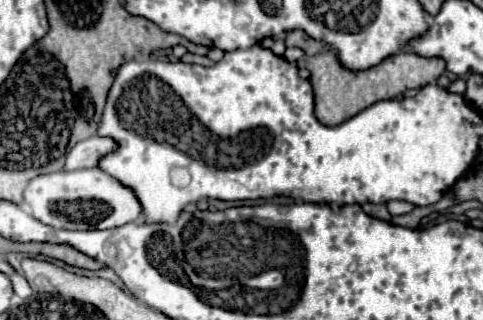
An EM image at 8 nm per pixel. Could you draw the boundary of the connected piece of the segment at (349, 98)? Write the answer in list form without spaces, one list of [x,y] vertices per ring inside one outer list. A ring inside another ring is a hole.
[[[334,49],[316,53],[312,57],[304,55],[302,61],[306,61],[306,69],[310,71],[310,83],[314,89],[314,115],[324,125],[340,125],[376,101],[394,99],[406,89],[418,89],[434,83],[444,71],[444,59],[426,59],[412,51],[390,55],[390,59],[384,59],[378,63],[378,67],[370,67],[366,71],[350,71],[342,67]]]

